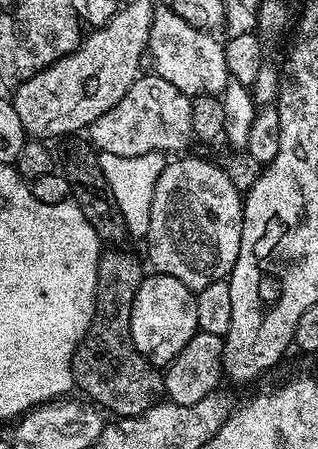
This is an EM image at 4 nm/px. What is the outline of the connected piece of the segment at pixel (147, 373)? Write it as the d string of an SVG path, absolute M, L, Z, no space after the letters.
M108 248L101 253L96 273L94 316L90 328L84 333L84 338L77 344L72 354L72 381L75 389L77 391L80 389L85 394L83 397L95 403L101 411L109 415L112 413L112 416L133 418L161 401L164 379L161 371L140 355L130 332L130 312L134 304L134 296L145 280L146 270L140 267L140 262L134 255L120 249L124 248Z

